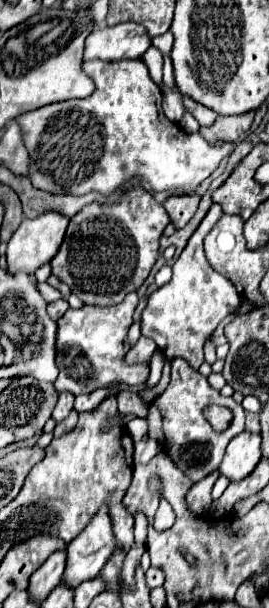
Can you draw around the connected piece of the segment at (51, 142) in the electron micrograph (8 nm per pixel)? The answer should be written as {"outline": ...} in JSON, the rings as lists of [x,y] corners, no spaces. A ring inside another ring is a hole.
{"outline":[[[85,61],[83,71],[95,81],[97,89],[87,99],[73,99],[51,103],[47,107],[23,113],[17,123],[23,129],[23,139],[31,155],[31,183],[33,187],[59,193],[59,195],[85,195],[99,191],[111,195],[119,185],[131,177],[145,179],[155,191],[181,189],[193,193],[219,165],[219,161],[231,153],[233,145],[209,145],[199,133],[179,133],[179,129],[165,121],[161,115],[161,89],[149,77],[147,65],[137,61]]]}

